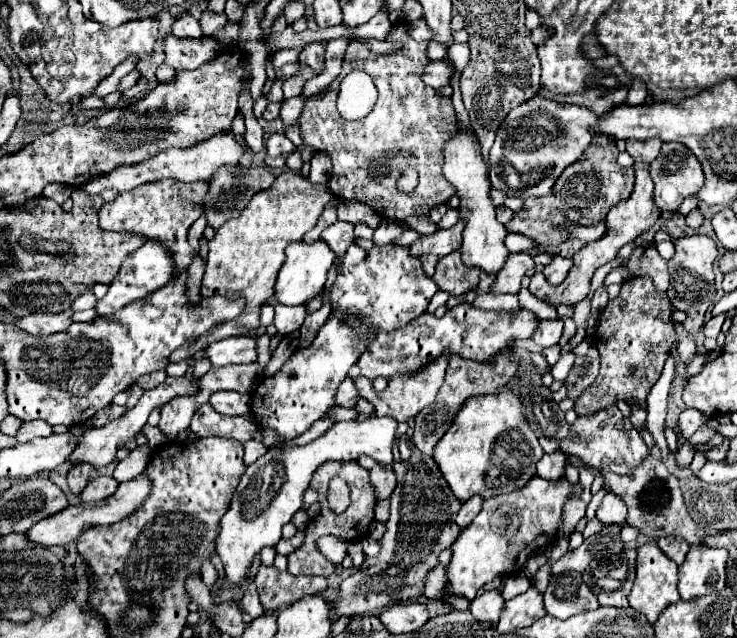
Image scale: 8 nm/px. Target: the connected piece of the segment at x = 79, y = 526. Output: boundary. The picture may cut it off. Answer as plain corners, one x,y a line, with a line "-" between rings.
146,473
126,481
126,483
120,483
116,493
110,495
108,499
104,501
94,501
94,503
78,503
78,505
70,505
66,507
64,511
48,517
48,519
42,519
40,523
36,523
30,531
28,531
28,537
30,541
38,543
38,545
44,545
44,547
52,547
52,545
66,545
70,541
76,541
78,535
82,535
82,531
86,531
88,527
96,527
96,525
112,525
112,523
118,523
120,519
126,519
128,515
132,515
132,511
136,511
136,507
140,507
148,495
152,493
152,481
148,479

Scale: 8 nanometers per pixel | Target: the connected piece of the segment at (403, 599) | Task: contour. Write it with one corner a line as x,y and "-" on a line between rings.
414,447
408,461
394,461
392,467
398,483
390,497
392,511
386,521
386,533
380,541
380,553
376,557
366,557
362,569
342,581
342,601
338,599
334,603
332,619
338,619
340,615
368,615
374,609
410,603
422,597
426,575
440,565
440,551
450,549
460,533
454,519
462,507
462,501
452,495
440,467
432,457
422,457

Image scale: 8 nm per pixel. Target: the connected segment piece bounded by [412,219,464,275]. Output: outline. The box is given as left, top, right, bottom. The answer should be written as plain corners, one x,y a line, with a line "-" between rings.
460,219
456,225
448,229
438,229
436,233
426,235
412,243
416,251
420,251
424,271
428,271
428,275
434,275
434,267
444,255
456,251
462,245
462,231
464,231
464,221

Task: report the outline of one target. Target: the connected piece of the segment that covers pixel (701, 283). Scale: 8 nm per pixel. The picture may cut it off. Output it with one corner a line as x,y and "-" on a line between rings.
684,235
674,241
676,253
668,261
668,271
670,271
670,287
668,287
668,297
676,309
688,311
688,319
682,323
686,333
698,333
704,325
704,313
708,311
710,305
714,305
716,297
716,287
714,287
714,261
718,257
718,247
714,239
706,235

